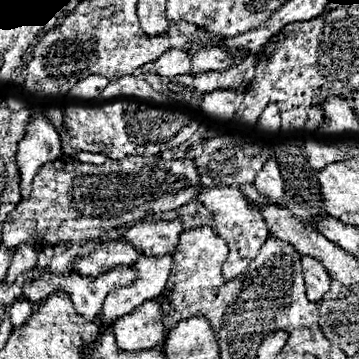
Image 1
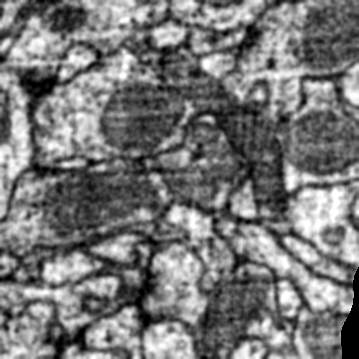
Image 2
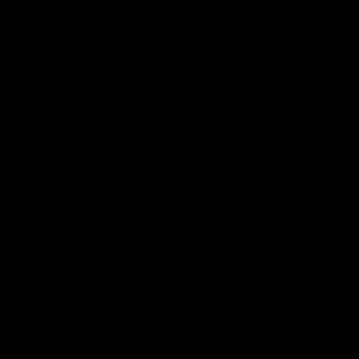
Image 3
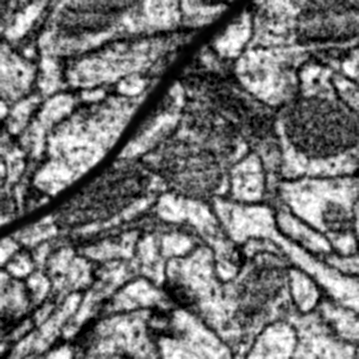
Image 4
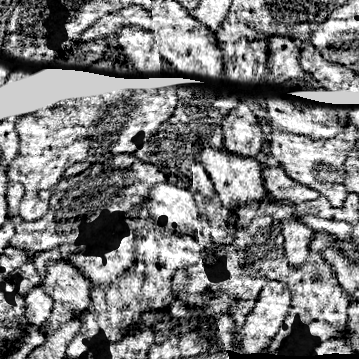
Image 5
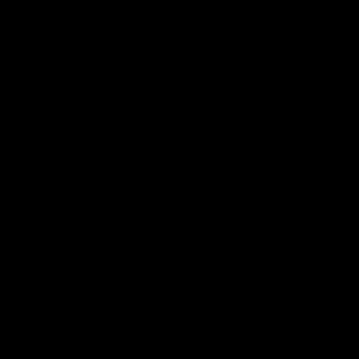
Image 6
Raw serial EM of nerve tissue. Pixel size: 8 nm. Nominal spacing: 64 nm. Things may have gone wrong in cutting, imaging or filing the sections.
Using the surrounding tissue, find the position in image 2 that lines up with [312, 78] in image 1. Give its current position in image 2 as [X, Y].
[301, 58]

